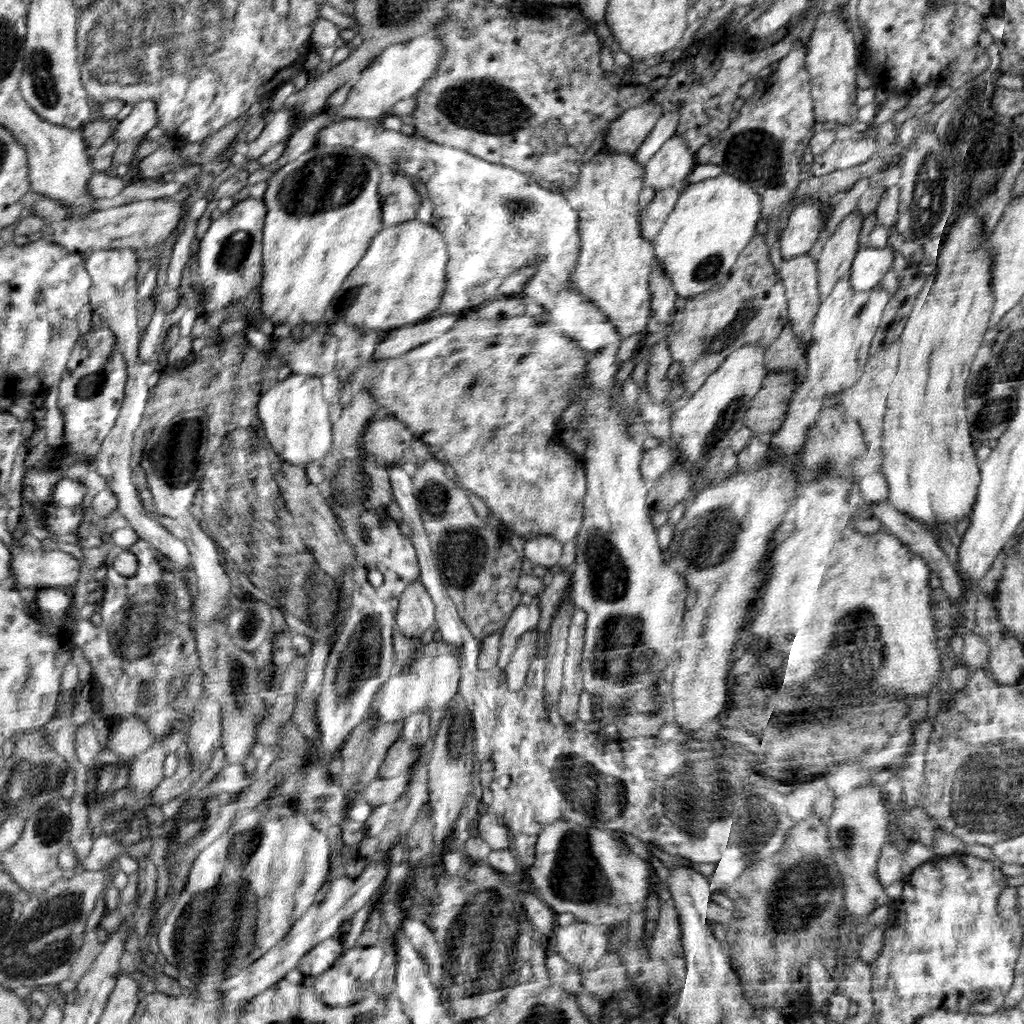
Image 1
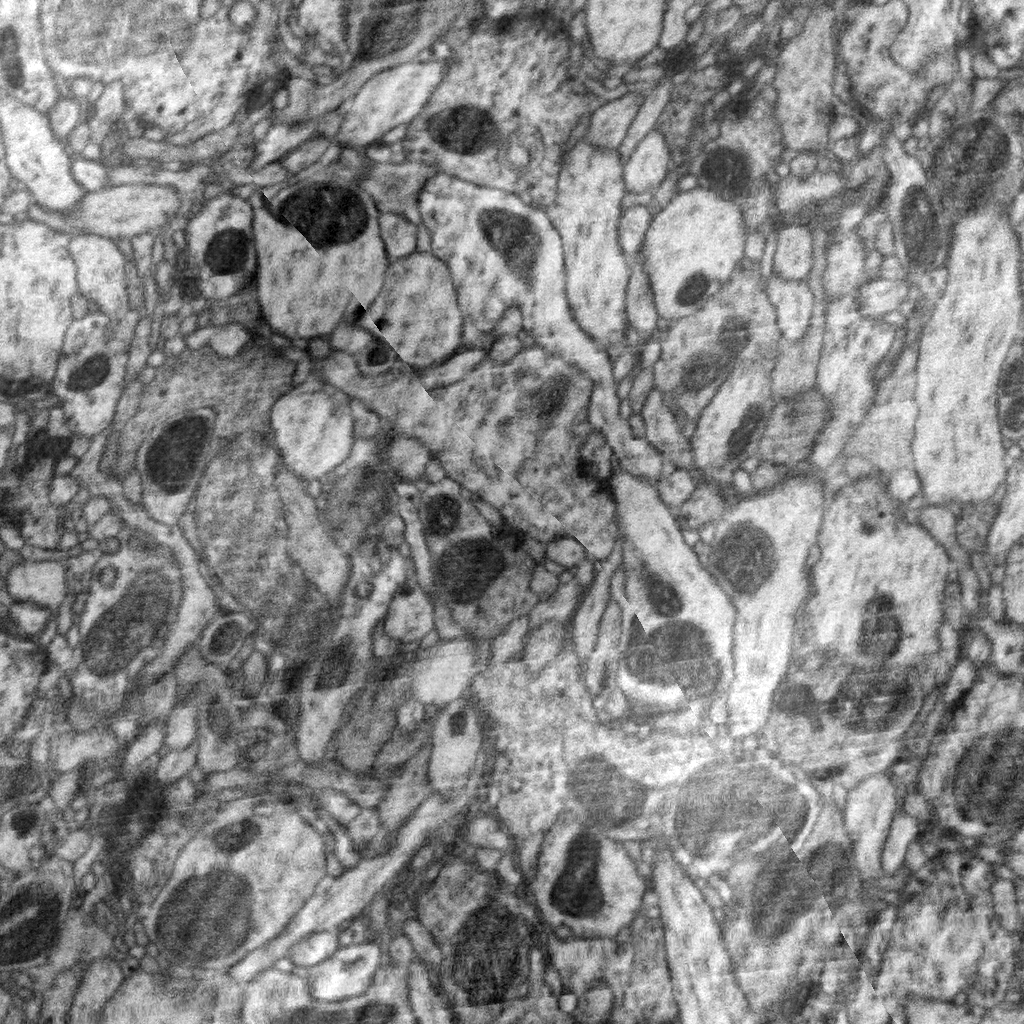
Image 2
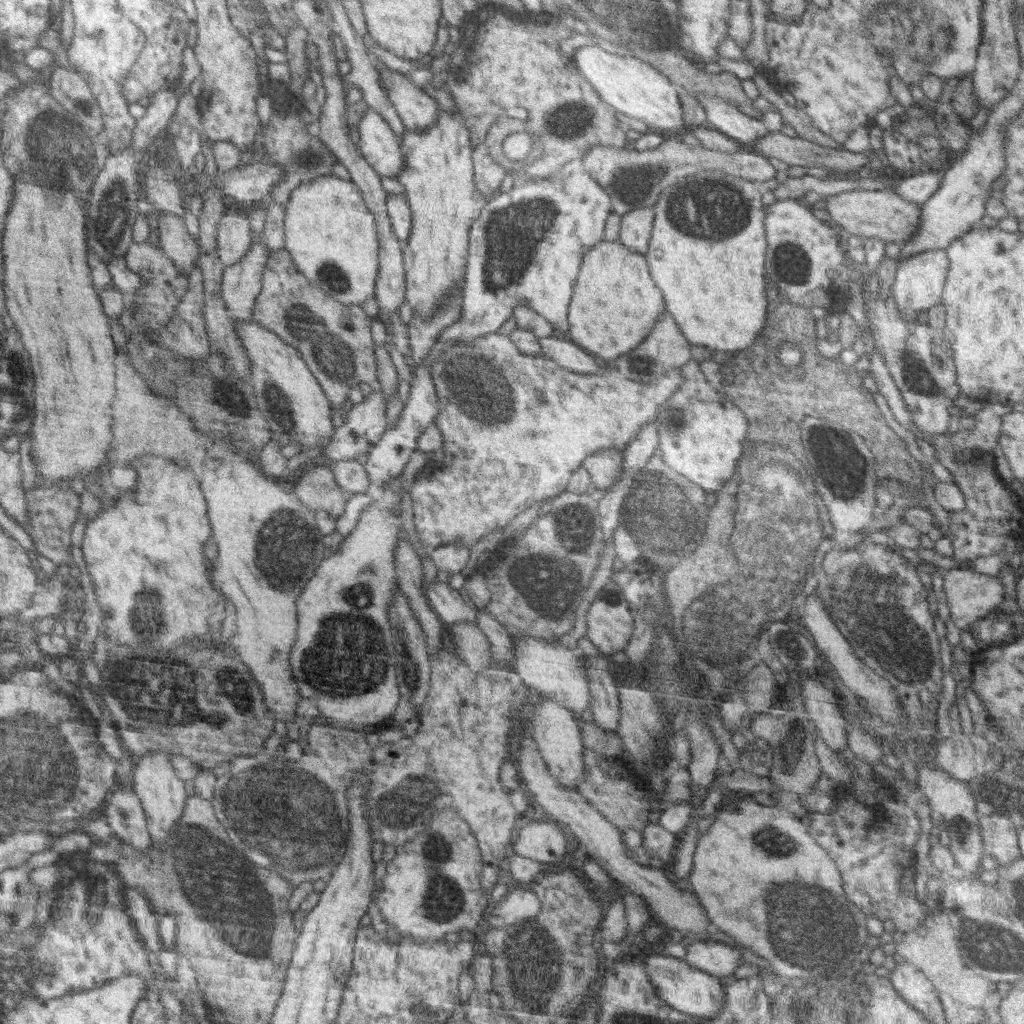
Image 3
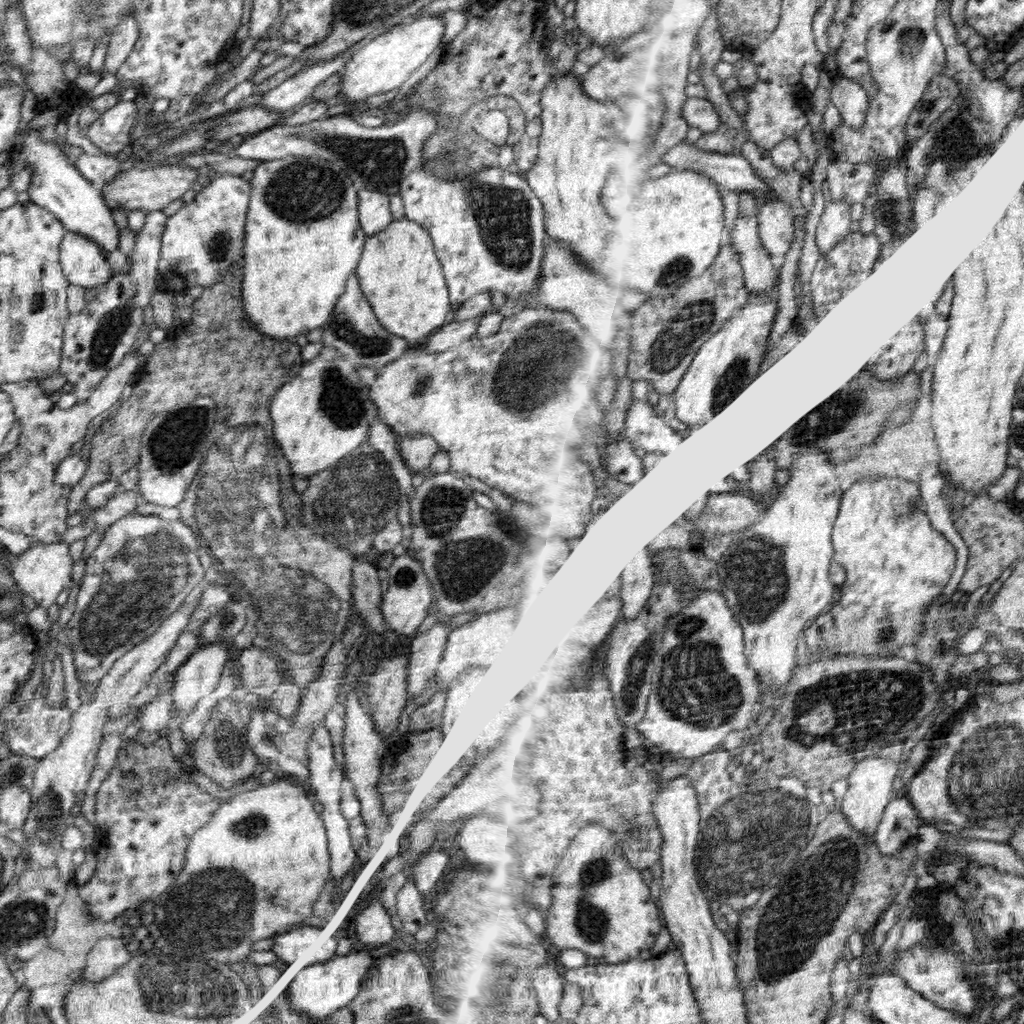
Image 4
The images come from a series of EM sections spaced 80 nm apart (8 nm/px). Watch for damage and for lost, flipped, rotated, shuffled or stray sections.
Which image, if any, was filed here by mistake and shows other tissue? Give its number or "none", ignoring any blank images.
none

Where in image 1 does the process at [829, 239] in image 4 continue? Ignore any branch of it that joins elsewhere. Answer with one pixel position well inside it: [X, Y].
[836, 256]

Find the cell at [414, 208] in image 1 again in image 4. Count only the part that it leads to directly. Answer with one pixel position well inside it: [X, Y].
[374, 211]

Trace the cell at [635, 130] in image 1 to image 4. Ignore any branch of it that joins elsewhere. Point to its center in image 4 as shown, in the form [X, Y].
[609, 79]

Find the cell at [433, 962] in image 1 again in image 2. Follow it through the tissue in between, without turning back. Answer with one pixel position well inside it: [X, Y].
[425, 948]

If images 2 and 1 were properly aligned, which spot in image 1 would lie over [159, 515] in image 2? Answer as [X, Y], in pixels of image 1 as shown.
[168, 508]

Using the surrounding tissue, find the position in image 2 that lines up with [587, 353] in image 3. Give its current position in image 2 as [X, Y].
[443, 362]

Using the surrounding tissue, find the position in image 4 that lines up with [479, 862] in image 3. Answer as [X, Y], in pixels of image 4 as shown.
[556, 885]

